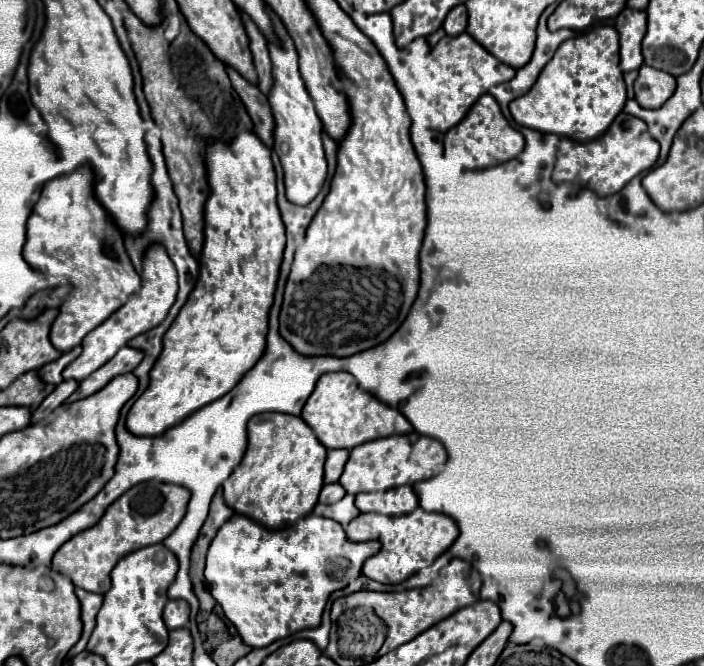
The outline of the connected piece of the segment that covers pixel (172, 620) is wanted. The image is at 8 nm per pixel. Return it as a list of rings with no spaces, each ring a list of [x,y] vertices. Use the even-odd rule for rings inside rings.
[[[178,599],[178,601],[168,601],[166,607],[164,607],[164,623],[168,629],[180,629],[188,623],[188,613],[190,613],[190,607],[186,601]]]

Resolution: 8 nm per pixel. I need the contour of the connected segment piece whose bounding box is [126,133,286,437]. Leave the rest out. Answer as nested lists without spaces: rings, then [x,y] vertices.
[[[244,133],[230,145],[212,143],[206,149],[206,169],[212,193],[206,201],[204,249],[200,255],[200,277],[178,317],[164,333],[162,353],[152,371],[150,385],[130,407],[126,427],[132,435],[156,437],[168,427],[174,427],[190,413],[226,395],[246,371],[250,371],[266,347],[268,311],[274,301],[276,279],[280,271],[282,251],[286,243],[284,223],[276,205],[276,171],[270,159],[270,149],[254,135]]]

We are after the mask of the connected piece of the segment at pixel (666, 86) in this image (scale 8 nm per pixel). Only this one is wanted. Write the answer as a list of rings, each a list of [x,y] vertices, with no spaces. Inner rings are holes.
[[[642,65],[638,69],[638,77],[634,81],[634,93],[636,101],[644,109],[656,109],[674,93],[676,79],[664,71],[658,71],[654,67]]]

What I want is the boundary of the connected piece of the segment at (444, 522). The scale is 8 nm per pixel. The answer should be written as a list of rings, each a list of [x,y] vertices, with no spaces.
[[[418,507],[408,515],[392,515],[392,517],[382,517],[378,513],[362,513],[346,527],[346,535],[350,541],[358,543],[380,541],[382,543],[380,553],[364,563],[362,573],[378,583],[396,585],[406,581],[420,569],[432,565],[444,551],[448,551],[458,537],[458,525],[448,515],[428,513]]]

